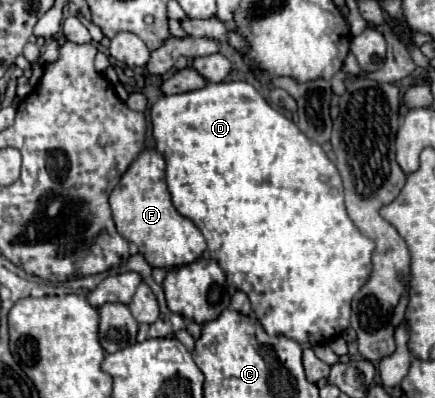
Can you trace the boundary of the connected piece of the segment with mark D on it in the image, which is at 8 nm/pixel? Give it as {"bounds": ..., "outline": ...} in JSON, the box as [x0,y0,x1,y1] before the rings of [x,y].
{"bounds":[152,82,374,344],"outline":[[[220,82],[220,84],[206,84],[202,90],[186,92],[186,94],[174,94],[174,96],[162,96],[152,106],[152,130],[156,138],[156,148],[162,152],[166,160],[166,182],[172,196],[172,204],[176,210],[190,218],[200,232],[204,234],[208,242],[210,256],[224,268],[224,274],[228,276],[228,284],[246,292],[252,310],[262,322],[264,330],[268,334],[284,334],[300,344],[320,344],[328,342],[328,338],[340,336],[344,330],[350,328],[350,302],[354,294],[368,282],[372,272],[372,250],[374,242],[368,240],[358,232],[358,228],[352,224],[352,220],[346,214],[344,208],[344,190],[342,190],[342,178],[338,174],[338,168],[330,162],[326,152],[320,144],[308,140],[298,126],[286,118],[282,112],[274,110],[252,84],[248,82]]]}

